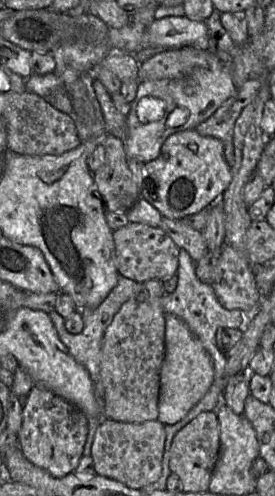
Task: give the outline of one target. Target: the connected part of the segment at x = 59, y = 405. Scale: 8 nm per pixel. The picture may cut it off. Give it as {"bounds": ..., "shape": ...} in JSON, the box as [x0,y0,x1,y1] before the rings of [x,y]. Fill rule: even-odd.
{"bounds":[17,385,88,478],"shape":[[[36,385],[26,398],[22,409],[22,425],[17,435],[23,455],[54,478],[74,472],[83,456],[88,434],[87,416],[70,402],[40,385]]]}

